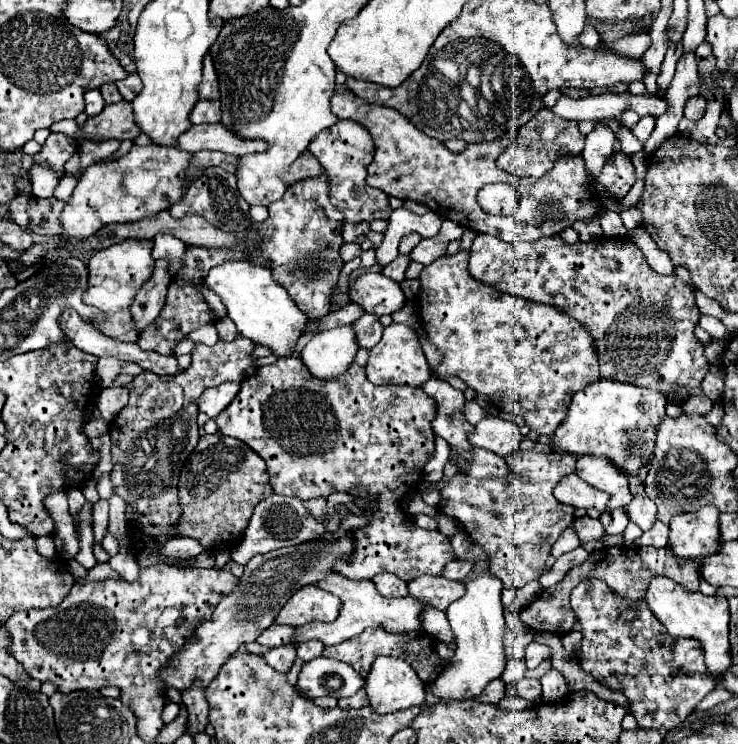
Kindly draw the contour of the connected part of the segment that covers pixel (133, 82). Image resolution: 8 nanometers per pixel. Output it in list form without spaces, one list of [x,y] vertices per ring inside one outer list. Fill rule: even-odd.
[[[129,74],[125,80],[119,80],[119,82],[115,82],[115,84],[117,84],[123,100],[127,100],[127,102],[133,102],[133,98],[135,98],[135,96],[141,92],[141,88],[143,88],[141,78],[139,78],[137,74]]]

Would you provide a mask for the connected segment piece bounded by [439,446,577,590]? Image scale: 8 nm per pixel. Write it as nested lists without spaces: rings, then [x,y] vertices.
[[[547,446],[511,454],[505,458],[509,474],[505,478],[477,480],[469,474],[457,474],[441,490],[439,510],[457,520],[463,532],[483,546],[487,552],[491,574],[495,574],[505,588],[519,590],[527,582],[537,580],[545,568],[545,560],[559,534],[573,524],[573,508],[561,504],[553,496],[553,488],[575,472],[575,456],[553,454]]]

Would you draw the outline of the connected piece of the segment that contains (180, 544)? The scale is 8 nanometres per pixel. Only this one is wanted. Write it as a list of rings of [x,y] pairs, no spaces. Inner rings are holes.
[[[173,538],[165,546],[161,546],[161,554],[165,558],[195,558],[203,552],[203,546],[197,540],[191,538]]]

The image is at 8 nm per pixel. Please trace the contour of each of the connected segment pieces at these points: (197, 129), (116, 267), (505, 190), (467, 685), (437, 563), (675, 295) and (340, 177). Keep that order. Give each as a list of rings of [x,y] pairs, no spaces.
[[[217,122],[191,126],[191,130],[179,136],[179,148],[191,154],[199,150],[219,150],[233,156],[245,156],[251,152],[267,150],[267,144],[263,144],[263,140],[239,140],[235,132],[223,128],[223,124]]]
[[[125,240],[121,244],[113,244],[107,250],[99,250],[89,260],[89,284],[83,294],[83,302],[107,312],[107,320],[93,324],[101,334],[119,340],[119,342],[135,342],[139,332],[135,332],[135,324],[131,324],[131,300],[135,292],[151,278],[151,268],[155,264],[151,256],[151,240]]]
[[[487,184],[479,190],[477,202],[487,214],[511,216],[517,210],[519,194],[511,184]]]
[[[481,574],[475,580],[465,584],[467,592],[463,598],[453,602],[447,610],[449,624],[455,634],[455,656],[451,658],[451,664],[439,674],[439,678],[433,682],[433,692],[443,702],[455,702],[455,700],[471,700],[483,692],[483,688],[499,678],[505,668],[505,616],[503,616],[503,604],[501,604],[501,582],[491,574]]]
[[[289,356],[275,364],[257,368],[255,376],[241,382],[239,396],[213,418],[219,432],[245,442],[267,462],[269,484],[275,494],[295,496],[299,500],[327,498],[333,492],[347,492],[353,498],[365,498],[373,504],[373,518],[363,528],[353,530],[355,552],[349,560],[337,560],[333,570],[355,580],[371,580],[381,572],[391,572],[403,582],[415,580],[415,576],[441,576],[447,562],[453,560],[449,538],[438,530],[425,530],[415,526],[409,516],[401,516],[399,502],[409,496],[417,478],[423,476],[423,466],[431,460],[433,452],[433,428],[435,402],[413,386],[375,386],[367,380],[365,368],[351,364],[345,374],[335,380],[319,380],[307,372],[301,358]]]
[[[477,234],[471,246],[469,272],[475,280],[497,288],[501,292],[515,294],[519,298],[533,300],[537,304],[549,304],[563,310],[567,316],[587,328],[595,340],[601,378],[635,384],[641,388],[653,388],[663,392],[667,402],[677,406],[689,400],[693,394],[679,394],[679,388],[699,388],[709,362],[703,354],[703,344],[695,336],[695,326],[701,318],[695,306],[695,292],[677,276],[661,276],[647,264],[643,252],[627,238],[601,238],[595,242],[575,242],[567,246],[561,236],[541,238],[537,242],[505,244],[495,236]]]
[[[339,120],[335,126],[315,136],[313,142],[309,144],[309,150],[325,168],[325,174],[329,178],[329,200],[335,208],[343,210],[345,222],[357,224],[357,222],[371,222],[379,218],[389,220],[393,210],[389,206],[387,194],[367,186],[365,182],[367,166],[371,164],[375,154],[375,146],[367,130],[363,130],[359,124],[351,120]]]

